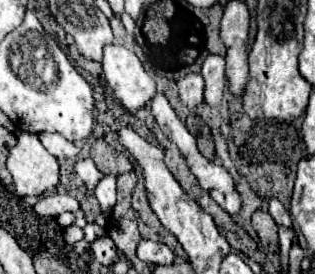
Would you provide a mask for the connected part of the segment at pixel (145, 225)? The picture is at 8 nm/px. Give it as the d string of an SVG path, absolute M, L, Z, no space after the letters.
M137 169L137 175L139 175L139 183L137 183L137 191L133 193L133 209L137 213L137 221L139 221L139 231L141 231L141 237L143 239L151 239L151 241L159 241L159 243L165 243L169 245L177 257L185 257L185 251L181 247L181 243L177 241L175 235L171 235L163 225L161 221L157 219L157 215L153 213L153 209L149 207L149 201L147 201L147 195L145 195L145 185L143 185L143 175L141 171Z

